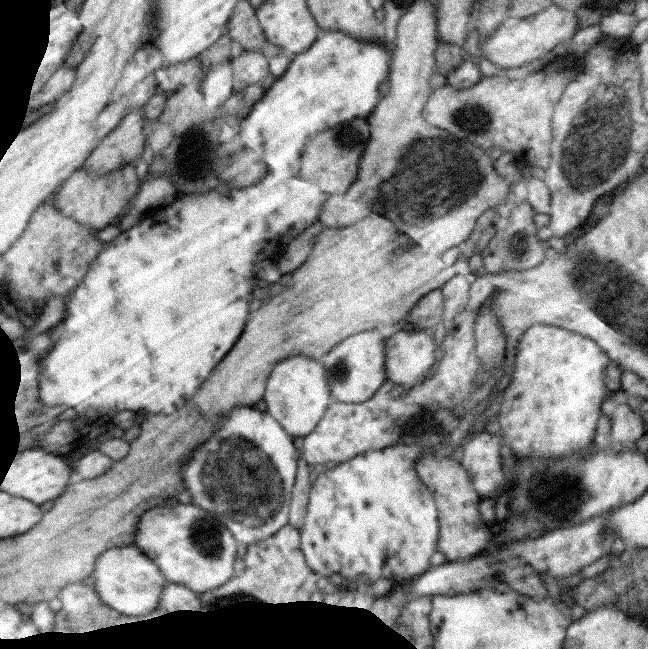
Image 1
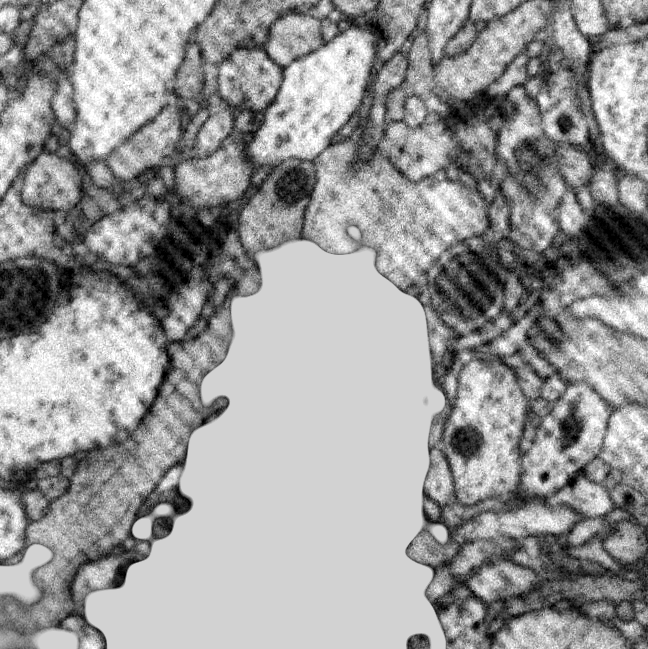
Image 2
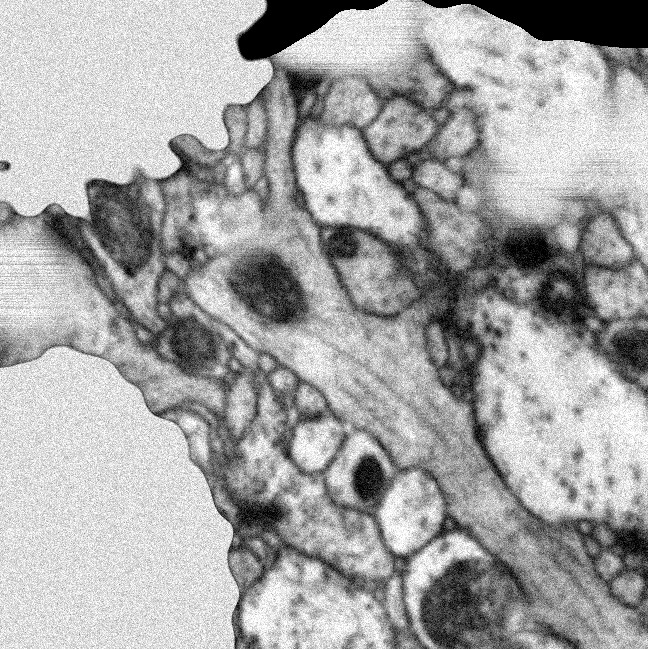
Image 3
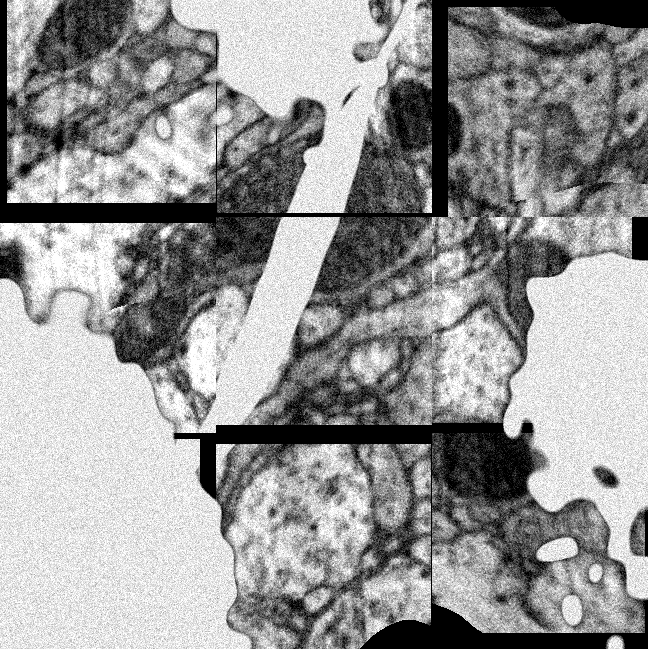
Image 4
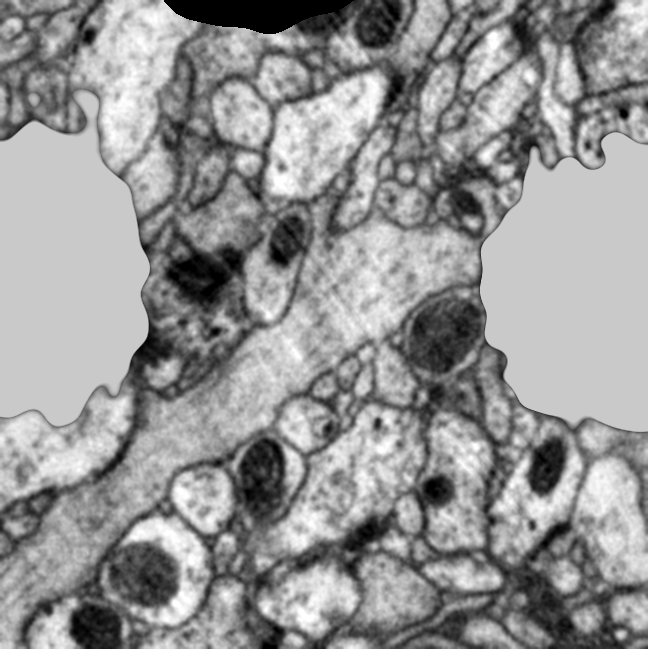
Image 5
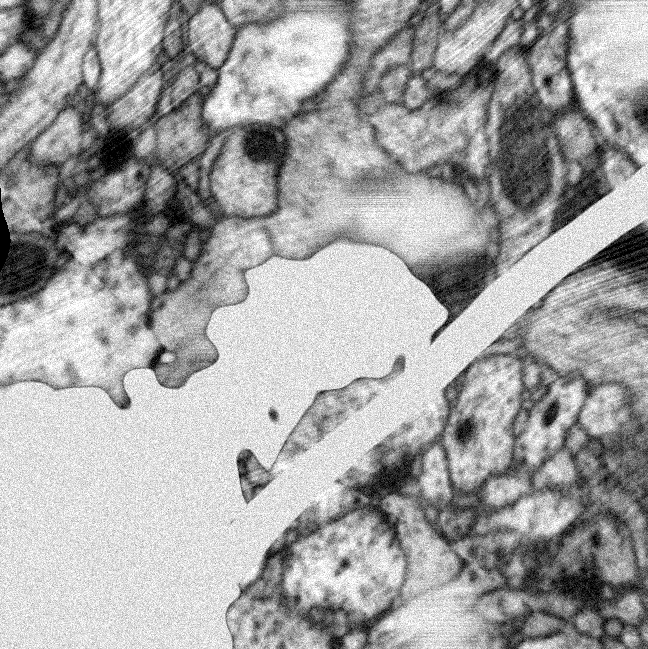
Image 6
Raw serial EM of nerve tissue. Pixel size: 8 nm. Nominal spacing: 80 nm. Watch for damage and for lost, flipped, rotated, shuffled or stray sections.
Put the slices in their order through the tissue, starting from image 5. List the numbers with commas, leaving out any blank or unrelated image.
5, 2, 6, 3, 1, 4

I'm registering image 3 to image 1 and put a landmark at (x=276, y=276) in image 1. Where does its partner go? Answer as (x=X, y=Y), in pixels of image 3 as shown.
(x=447, y=366)

